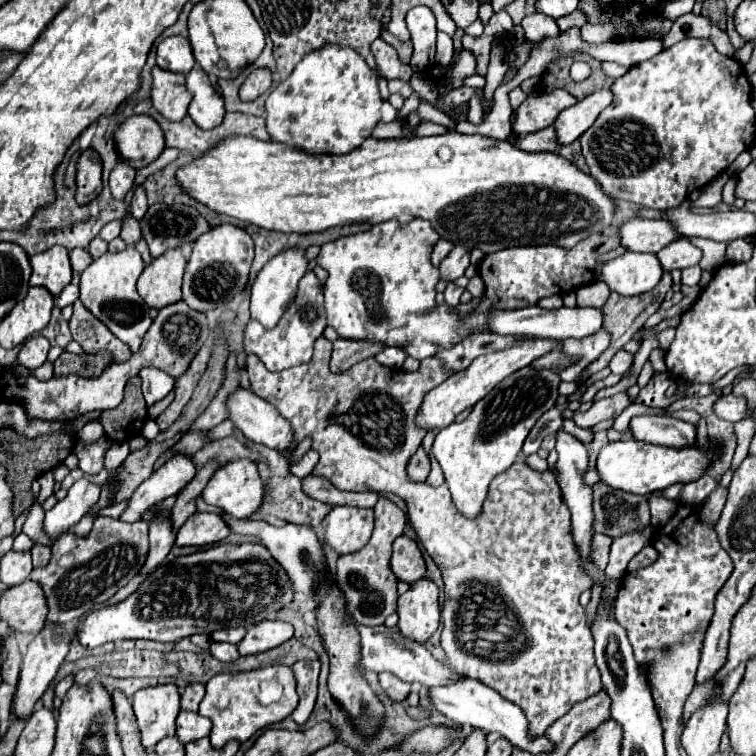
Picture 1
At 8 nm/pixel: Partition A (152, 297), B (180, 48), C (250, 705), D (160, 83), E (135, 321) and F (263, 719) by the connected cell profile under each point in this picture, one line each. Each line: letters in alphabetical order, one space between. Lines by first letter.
A
B
C F
D
E

